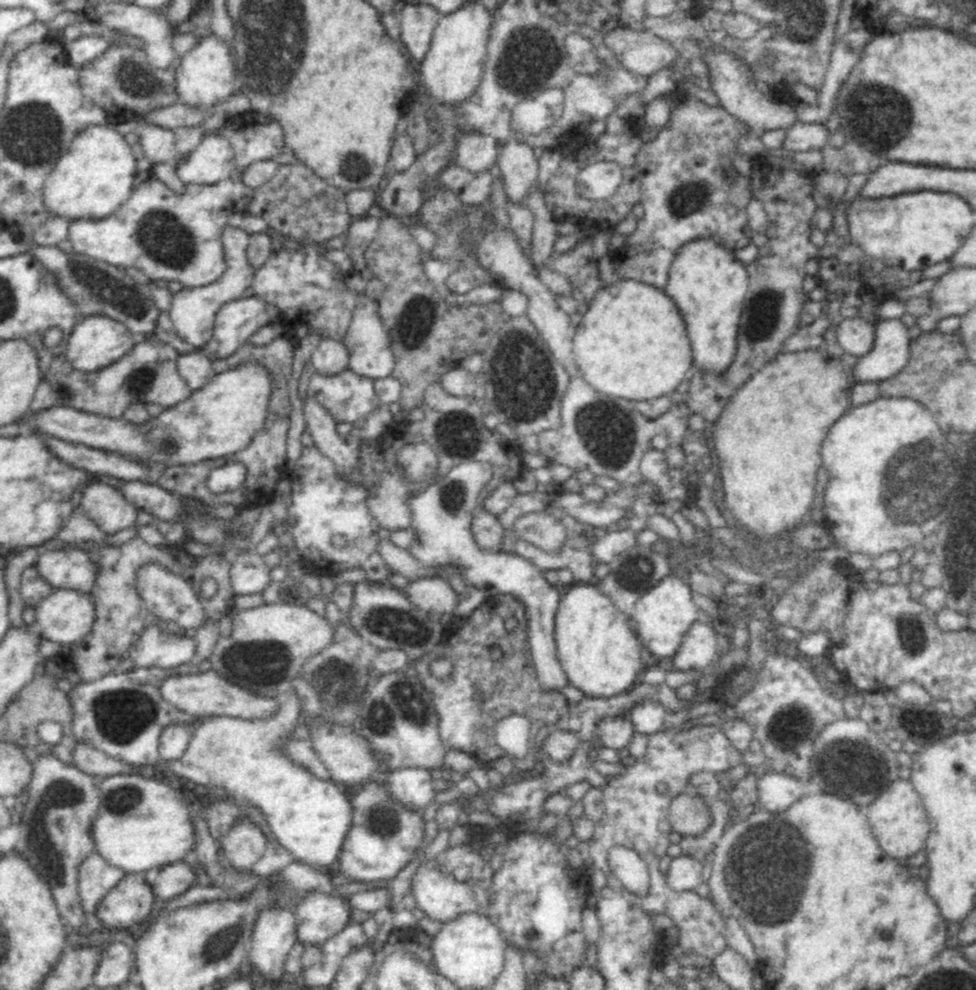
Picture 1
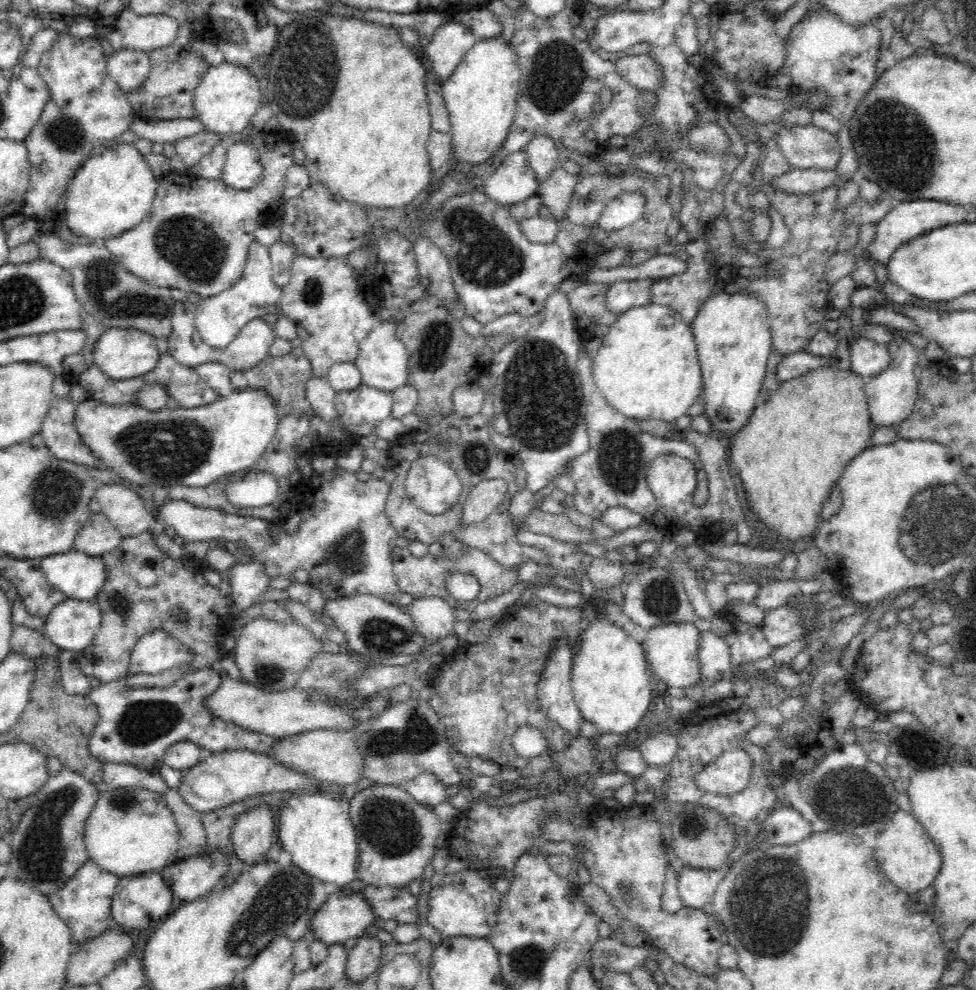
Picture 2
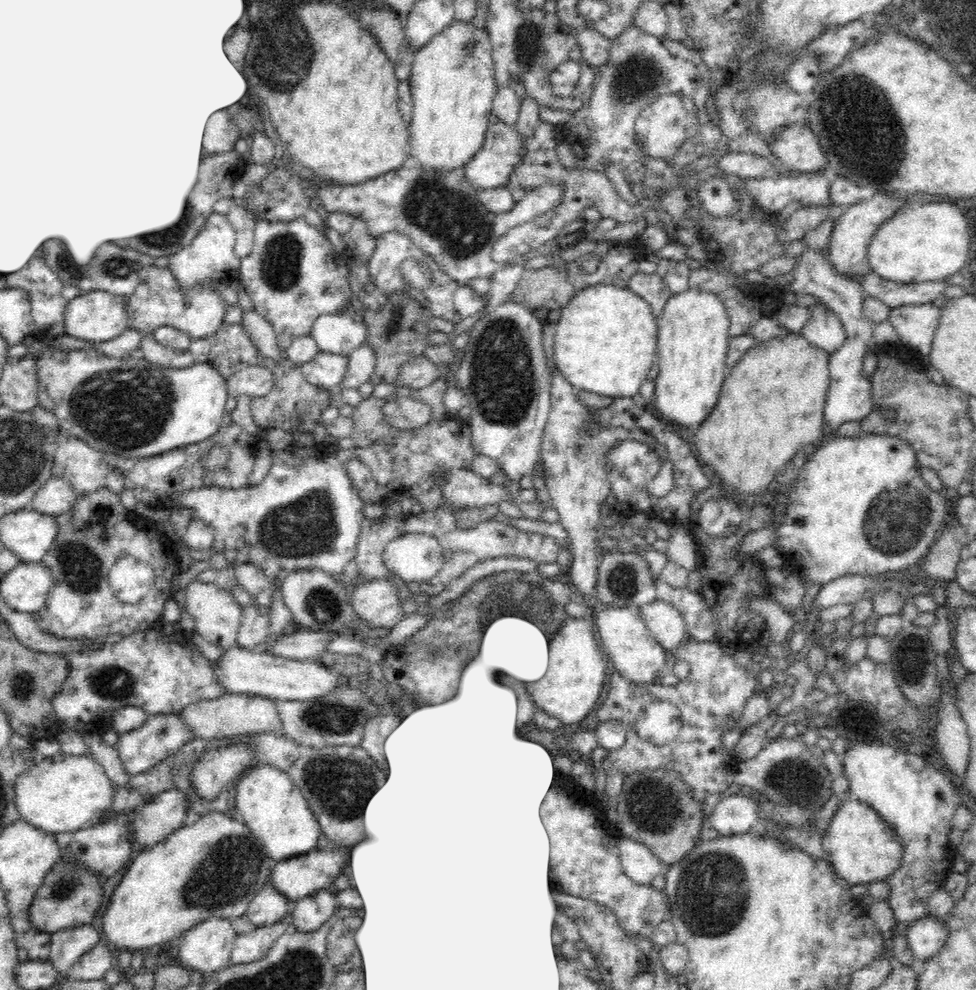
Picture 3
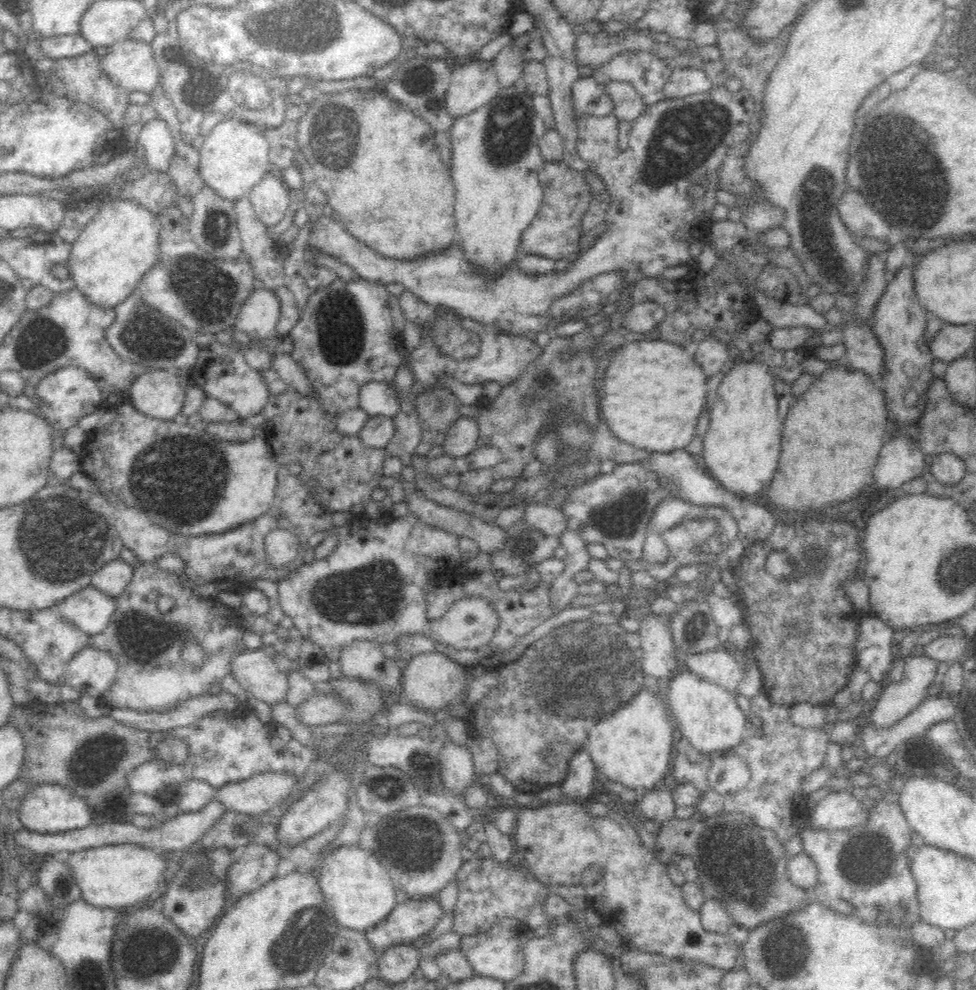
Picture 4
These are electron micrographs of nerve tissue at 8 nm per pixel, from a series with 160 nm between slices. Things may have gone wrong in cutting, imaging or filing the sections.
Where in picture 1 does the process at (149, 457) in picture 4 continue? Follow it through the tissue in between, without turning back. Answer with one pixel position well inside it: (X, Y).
(224, 417)

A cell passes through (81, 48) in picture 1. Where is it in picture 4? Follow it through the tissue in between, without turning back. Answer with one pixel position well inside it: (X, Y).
(155, 139)

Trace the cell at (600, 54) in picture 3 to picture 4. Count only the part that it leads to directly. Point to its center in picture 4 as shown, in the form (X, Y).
(628, 106)

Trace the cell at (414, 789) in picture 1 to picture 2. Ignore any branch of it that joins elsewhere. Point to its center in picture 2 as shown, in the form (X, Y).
(426, 789)

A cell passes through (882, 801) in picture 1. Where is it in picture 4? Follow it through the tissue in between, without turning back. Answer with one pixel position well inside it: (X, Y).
(953, 892)

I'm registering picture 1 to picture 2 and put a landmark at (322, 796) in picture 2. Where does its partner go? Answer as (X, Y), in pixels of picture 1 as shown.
(317, 782)

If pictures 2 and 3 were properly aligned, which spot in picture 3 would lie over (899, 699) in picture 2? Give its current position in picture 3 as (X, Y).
(849, 687)

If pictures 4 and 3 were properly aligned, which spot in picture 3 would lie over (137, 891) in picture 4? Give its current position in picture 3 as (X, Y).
(67, 814)

